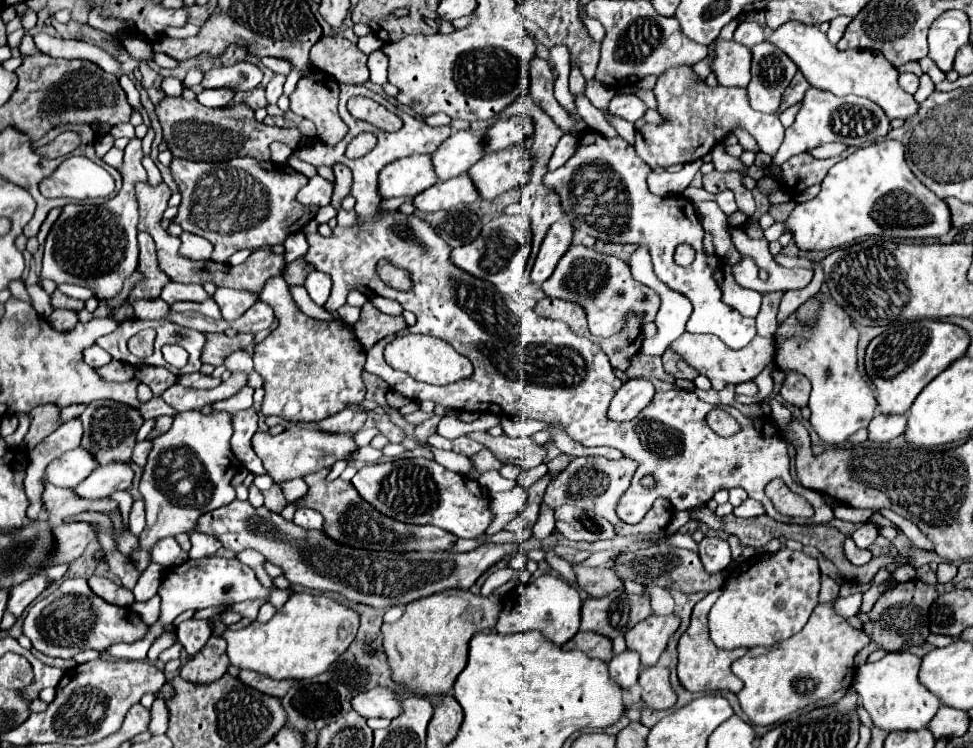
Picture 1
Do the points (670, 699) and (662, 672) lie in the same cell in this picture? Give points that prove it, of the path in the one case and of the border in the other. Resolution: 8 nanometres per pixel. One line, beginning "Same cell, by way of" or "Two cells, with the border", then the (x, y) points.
Same cell, by way of (661, 686)

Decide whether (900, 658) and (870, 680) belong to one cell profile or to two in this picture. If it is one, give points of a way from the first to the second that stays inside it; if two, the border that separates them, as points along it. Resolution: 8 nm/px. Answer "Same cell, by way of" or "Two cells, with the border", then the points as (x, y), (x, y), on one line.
Same cell, by way of (889, 677)

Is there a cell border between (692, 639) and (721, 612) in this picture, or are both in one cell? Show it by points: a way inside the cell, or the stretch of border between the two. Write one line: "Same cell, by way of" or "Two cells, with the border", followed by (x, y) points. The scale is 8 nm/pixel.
Two cells, with the border (721, 589), (721, 595), (712, 605), (708, 615), (710, 639), (718, 649), (731, 651), (746, 648), (747, 650)

